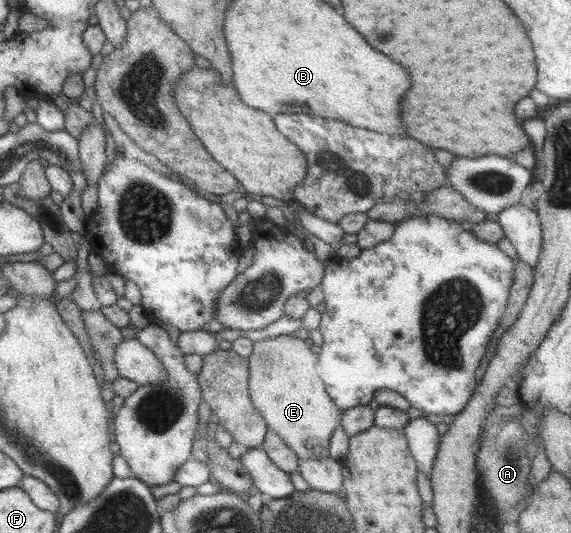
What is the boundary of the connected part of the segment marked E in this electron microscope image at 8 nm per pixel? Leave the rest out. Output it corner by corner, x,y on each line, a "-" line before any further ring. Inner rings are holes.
276,335
254,342
248,362
250,397
268,430
281,436
298,458
330,458
329,438
341,425
343,412
326,393
317,349
296,335

